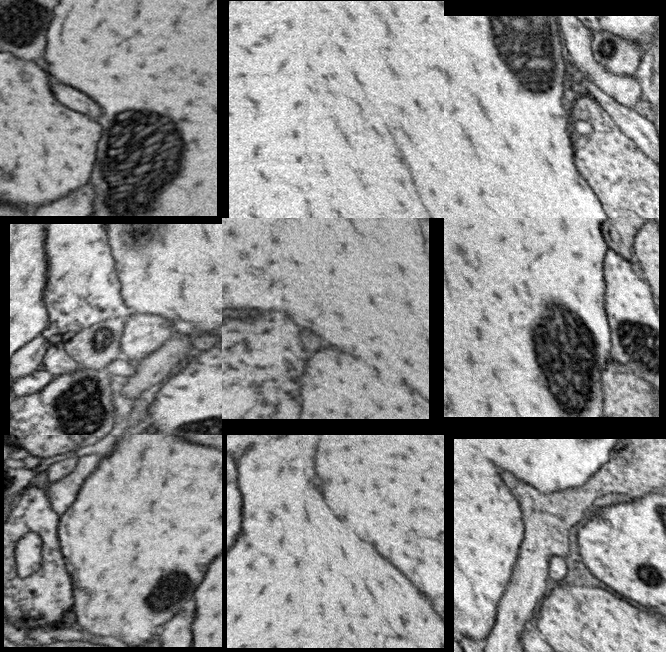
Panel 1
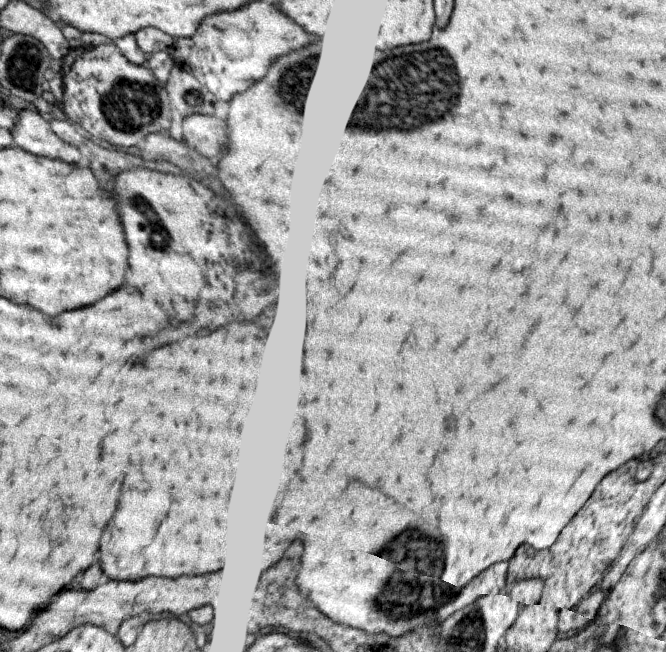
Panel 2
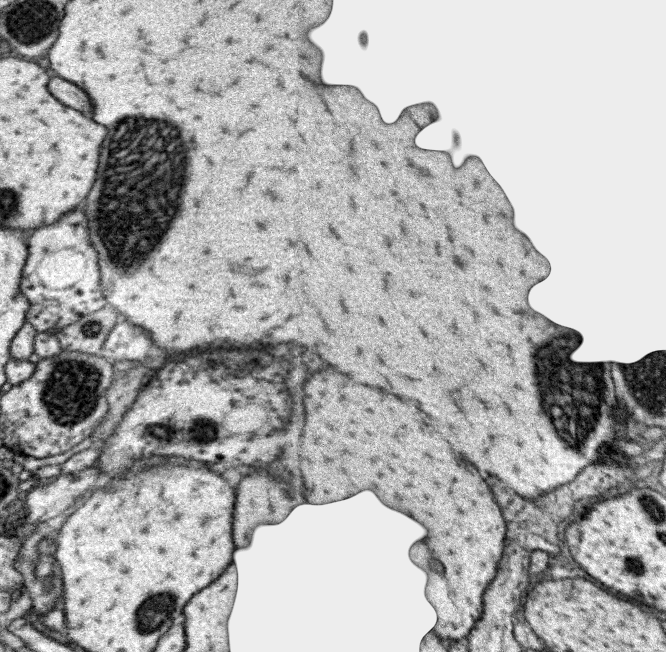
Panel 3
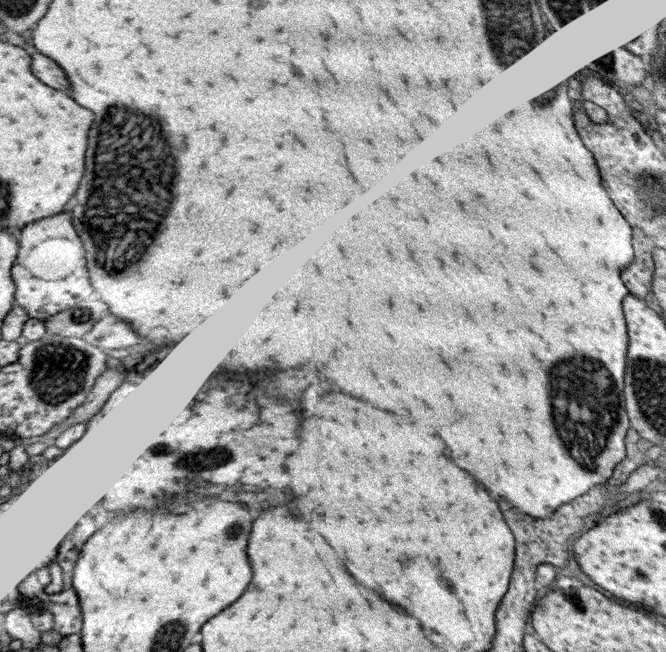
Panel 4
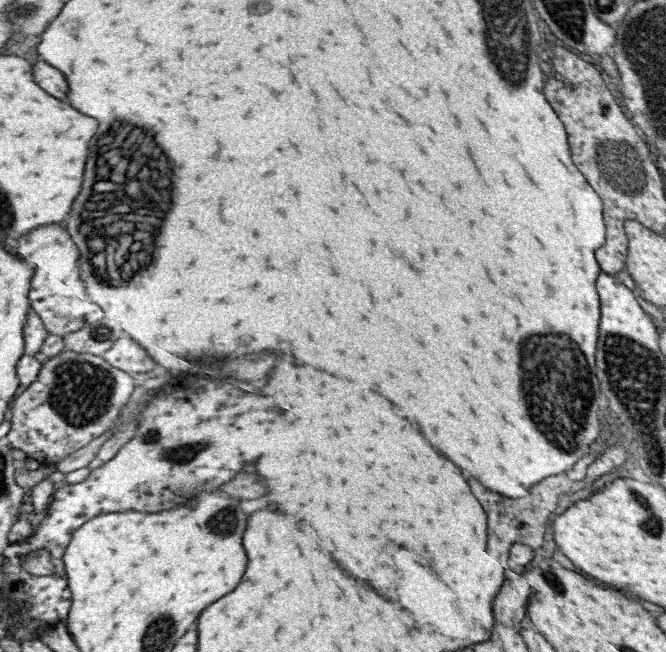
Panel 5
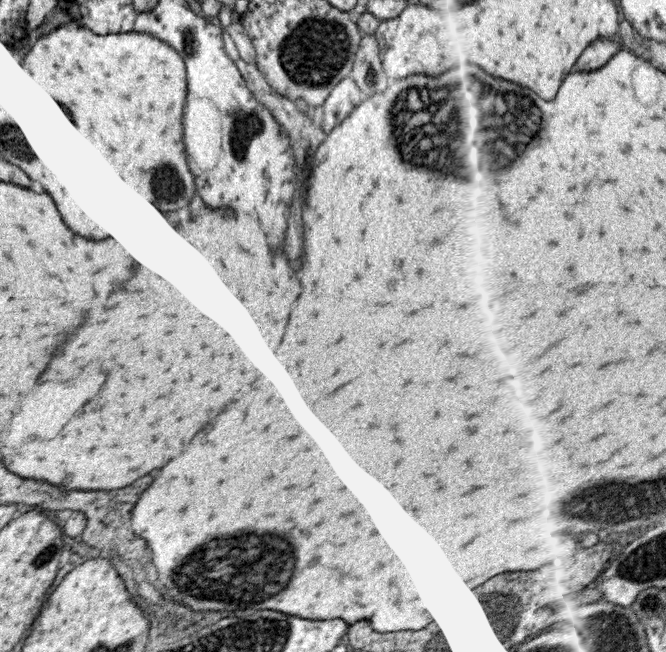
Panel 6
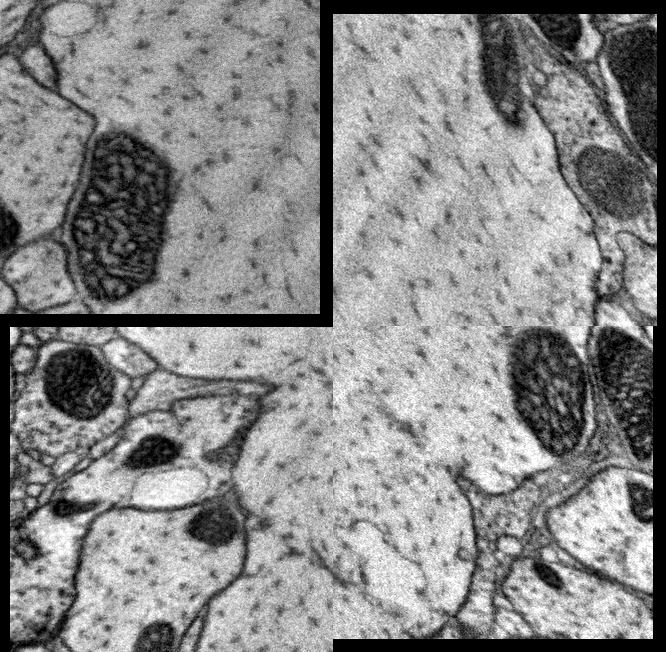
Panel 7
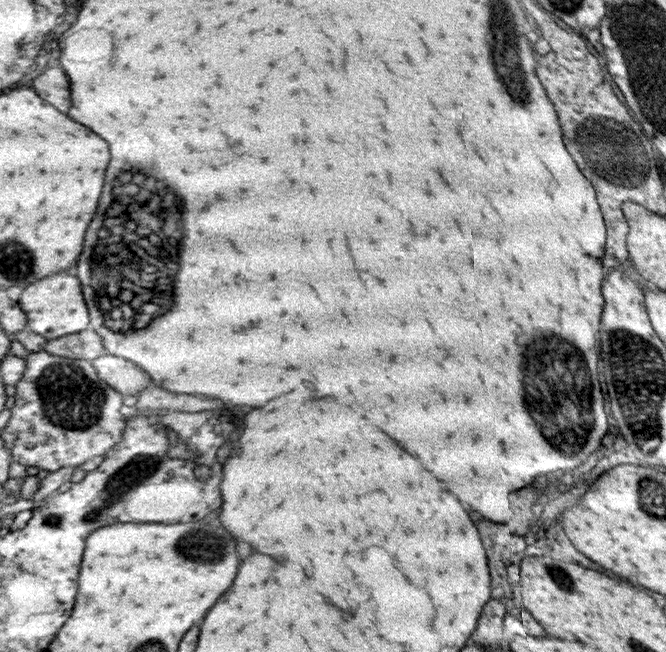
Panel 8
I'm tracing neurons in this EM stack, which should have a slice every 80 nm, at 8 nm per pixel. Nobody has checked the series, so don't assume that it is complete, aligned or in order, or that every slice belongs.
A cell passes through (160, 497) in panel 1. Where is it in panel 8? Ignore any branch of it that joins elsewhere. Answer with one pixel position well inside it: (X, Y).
(140, 588)

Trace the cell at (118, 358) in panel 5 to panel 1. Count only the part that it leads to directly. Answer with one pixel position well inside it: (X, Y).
(142, 334)

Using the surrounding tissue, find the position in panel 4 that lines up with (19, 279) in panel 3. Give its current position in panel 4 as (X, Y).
(11, 269)

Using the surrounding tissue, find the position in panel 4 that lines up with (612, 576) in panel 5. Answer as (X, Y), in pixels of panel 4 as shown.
(630, 592)

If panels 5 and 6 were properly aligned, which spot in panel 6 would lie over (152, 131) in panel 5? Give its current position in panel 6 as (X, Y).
(541, 150)

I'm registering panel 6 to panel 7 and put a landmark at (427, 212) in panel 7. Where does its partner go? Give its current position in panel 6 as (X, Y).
(466, 437)

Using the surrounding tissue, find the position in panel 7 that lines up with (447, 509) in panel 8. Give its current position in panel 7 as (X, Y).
(432, 480)

